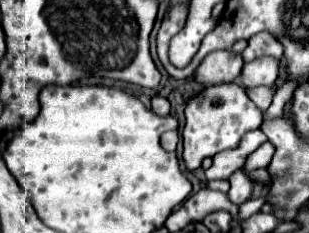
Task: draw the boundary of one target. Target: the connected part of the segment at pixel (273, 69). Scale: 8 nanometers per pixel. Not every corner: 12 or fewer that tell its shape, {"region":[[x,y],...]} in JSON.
{"region":[[259,57],[245,63],[243,87],[271,87],[279,77],[279,59]]}

